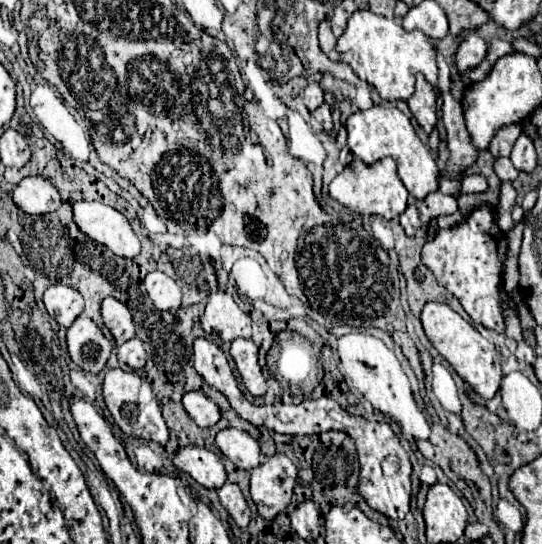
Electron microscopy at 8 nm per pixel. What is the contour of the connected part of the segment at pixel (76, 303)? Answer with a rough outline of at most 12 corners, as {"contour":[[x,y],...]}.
{"contour":[[49,286],[43,302],[57,324],[69,328],[83,312],[81,294]]}

